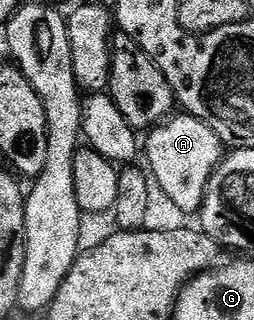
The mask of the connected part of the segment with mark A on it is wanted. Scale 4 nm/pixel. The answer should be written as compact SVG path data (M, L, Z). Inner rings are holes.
M183 112L167 119L147 135L146 154L148 166L155 185L184 214L199 215L200 206L208 192L212 175L226 157L226 147L220 138L202 120ZM152 169L152 170L151 170ZM156 177L156 178L155 178ZM157 182L157 183L156 183Z

